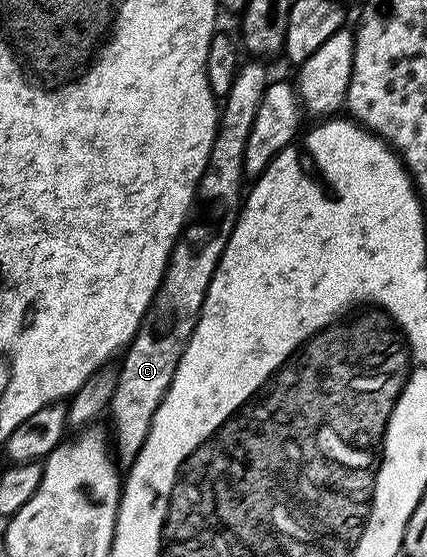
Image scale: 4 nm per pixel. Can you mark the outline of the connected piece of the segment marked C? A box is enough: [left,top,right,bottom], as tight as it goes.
[109,62,269,465]

